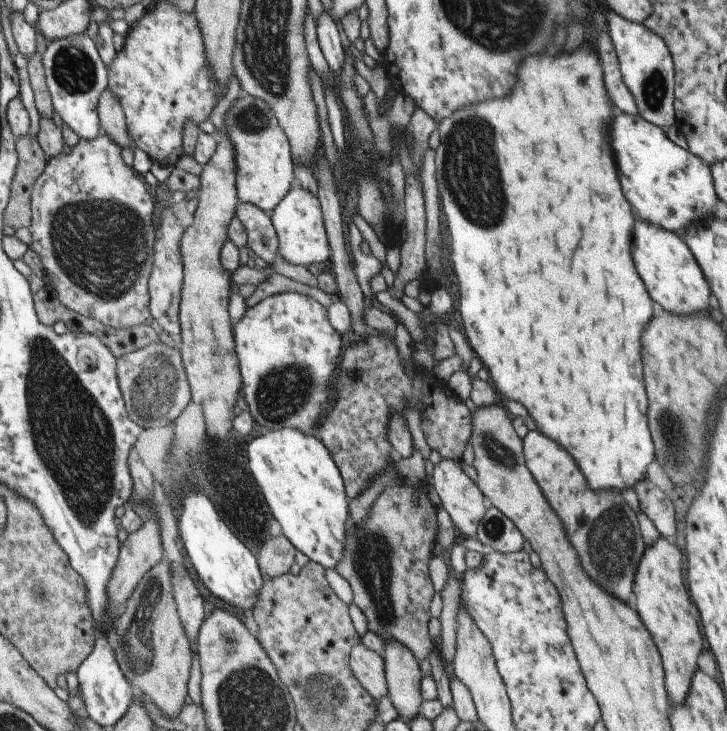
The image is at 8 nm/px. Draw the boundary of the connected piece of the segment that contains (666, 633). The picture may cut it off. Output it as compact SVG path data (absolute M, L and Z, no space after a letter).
M658 536L651 545L644 545L633 580L633 594L635 594L635 612L641 624L651 634L651 640L659 650L663 662L665 690L671 702L670 706L679 706L683 704L690 690L691 676L697 670L695 660L704 646L695 618L697 612L687 597L681 578L681 552L673 544L669 544L669 539Z

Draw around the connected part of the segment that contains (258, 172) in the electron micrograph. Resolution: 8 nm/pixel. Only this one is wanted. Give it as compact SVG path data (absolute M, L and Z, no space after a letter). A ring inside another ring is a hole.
M241 93L223 116L222 132L232 140L235 156L234 185L238 202L255 205L263 212L271 212L289 192L294 178L289 140L282 128L279 128L275 114L263 100Z

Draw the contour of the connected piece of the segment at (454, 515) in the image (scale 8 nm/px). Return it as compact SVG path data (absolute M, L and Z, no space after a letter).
M441 458L441 460L433 466L431 474L431 484L433 490L439 498L439 502L443 510L447 512L453 528L463 536L476 536L477 524L483 518L485 506L483 506L483 494L479 492L477 485L461 470L461 460L449 460L449 458Z

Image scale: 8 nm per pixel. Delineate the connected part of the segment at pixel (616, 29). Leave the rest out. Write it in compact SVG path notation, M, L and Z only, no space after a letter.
M613 11L604 14L611 44L618 60L623 84L633 94L637 115L643 120L666 130L674 125L674 68L665 42L643 24L631 22Z

